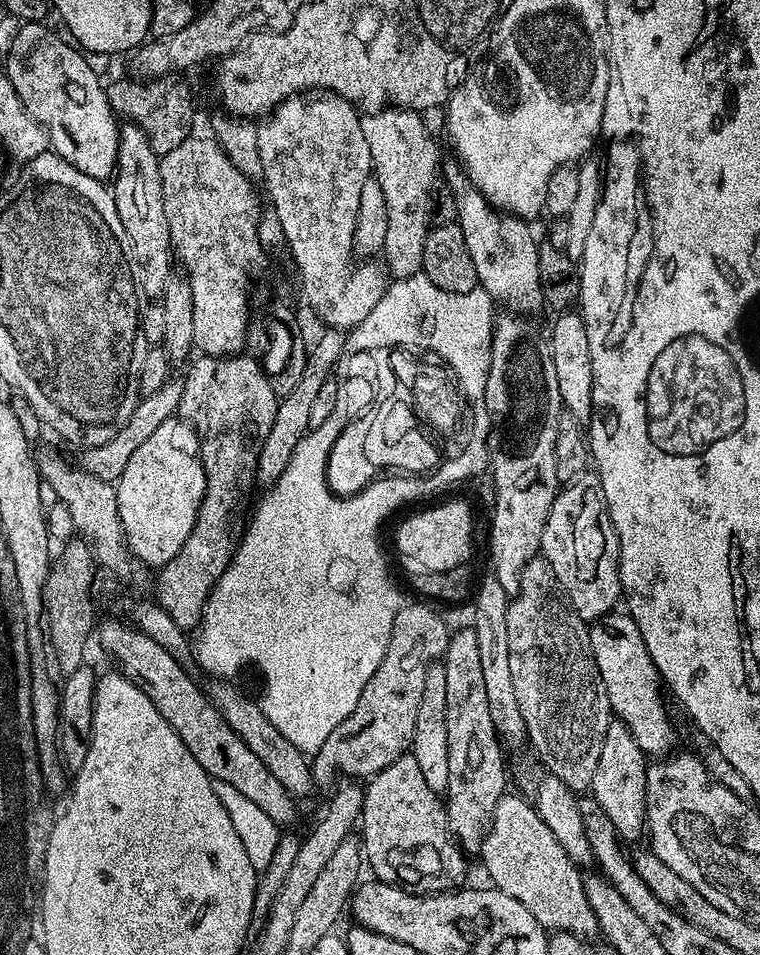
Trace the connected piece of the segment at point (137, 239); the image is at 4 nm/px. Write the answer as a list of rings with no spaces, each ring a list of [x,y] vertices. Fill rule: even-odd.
[[[131,122],[120,124],[120,141],[118,142],[118,162],[114,179],[110,184],[114,198],[114,206],[118,210],[118,218],[126,230],[126,238],[130,238],[130,255],[135,271],[138,273],[138,287],[145,297],[159,298],[164,295],[164,287],[174,270],[174,253],[170,226],[166,218],[166,206],[162,198],[162,174],[160,173],[160,157],[150,148],[150,142],[142,134],[138,125]]]

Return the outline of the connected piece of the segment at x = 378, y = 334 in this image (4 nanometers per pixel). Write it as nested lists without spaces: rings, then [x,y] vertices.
[[[422,274],[393,279],[378,306],[362,318],[357,328],[347,333],[344,342],[345,352],[356,352],[357,348],[369,345],[390,344],[397,340],[405,346],[428,344],[429,353],[446,358],[450,362],[460,360],[457,382],[466,390],[471,400],[482,400],[486,394],[486,378],[490,370],[490,350],[492,349],[492,330],[494,327],[494,298],[487,290],[477,286],[470,294],[450,294],[438,290],[430,278]]]

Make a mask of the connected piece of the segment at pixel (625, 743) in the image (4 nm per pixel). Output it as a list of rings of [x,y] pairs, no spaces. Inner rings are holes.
[[[615,718],[606,726],[606,738],[602,738],[602,754],[598,757],[598,766],[594,770],[591,799],[606,810],[606,818],[614,822],[614,830],[621,841],[636,840],[646,832],[644,811],[646,810],[646,770],[649,761],[643,750],[634,742],[634,734],[628,727]]]

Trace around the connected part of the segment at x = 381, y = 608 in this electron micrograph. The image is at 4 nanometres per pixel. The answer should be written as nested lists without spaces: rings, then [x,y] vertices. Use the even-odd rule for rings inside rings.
[[[392,372],[392,380],[380,380],[380,384],[392,384],[392,396],[388,400],[384,400],[384,392],[376,392],[376,404],[372,404],[372,396],[356,404],[355,413],[366,420],[360,437],[359,459],[369,478],[388,476],[390,470],[398,470],[398,480],[376,484],[376,488],[368,488],[364,496],[356,496],[348,504],[332,500],[324,492],[320,468],[324,468],[324,452],[328,452],[328,444],[332,444],[332,436],[336,436],[344,414],[338,411],[330,414],[322,426],[302,437],[286,470],[265,491],[268,493],[261,498],[260,505],[257,508],[255,505],[236,553],[204,604],[197,636],[194,636],[195,663],[202,671],[212,672],[208,674],[213,677],[236,678],[232,676],[238,675],[247,664],[260,671],[264,679],[264,693],[258,696],[260,708],[268,721],[305,754],[318,751],[322,742],[330,738],[334,726],[358,706],[366,682],[374,678],[374,670],[378,670],[386,654],[394,618],[402,607],[400,592],[388,577],[388,560],[380,549],[380,523],[395,508],[429,495],[428,484],[416,484],[416,478],[428,482],[444,470],[452,485],[457,481],[466,482],[468,431],[478,432],[474,450],[488,452],[488,430],[470,430],[468,424],[452,424],[444,416],[440,416],[442,420],[430,420],[422,414],[424,410],[418,402],[415,385],[404,384],[403,376]],[[400,388],[408,388],[408,400],[400,400]]]

